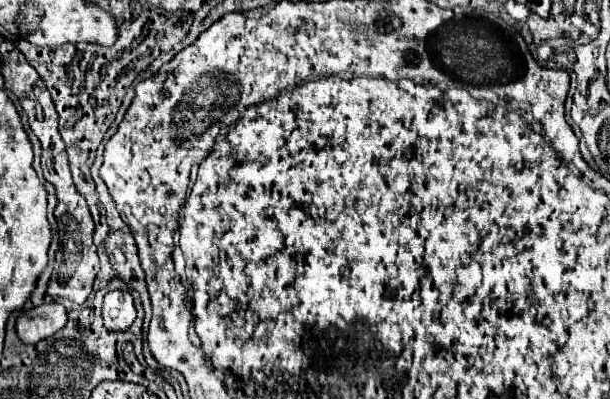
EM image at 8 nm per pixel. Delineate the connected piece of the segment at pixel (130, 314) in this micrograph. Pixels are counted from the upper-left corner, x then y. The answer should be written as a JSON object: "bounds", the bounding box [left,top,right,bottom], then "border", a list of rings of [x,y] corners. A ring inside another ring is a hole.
{"bounds":[103,291,135,331],"border":[[[109,291],[103,299],[103,323],[109,331],[125,331],[135,321],[133,297],[127,291]]]}

